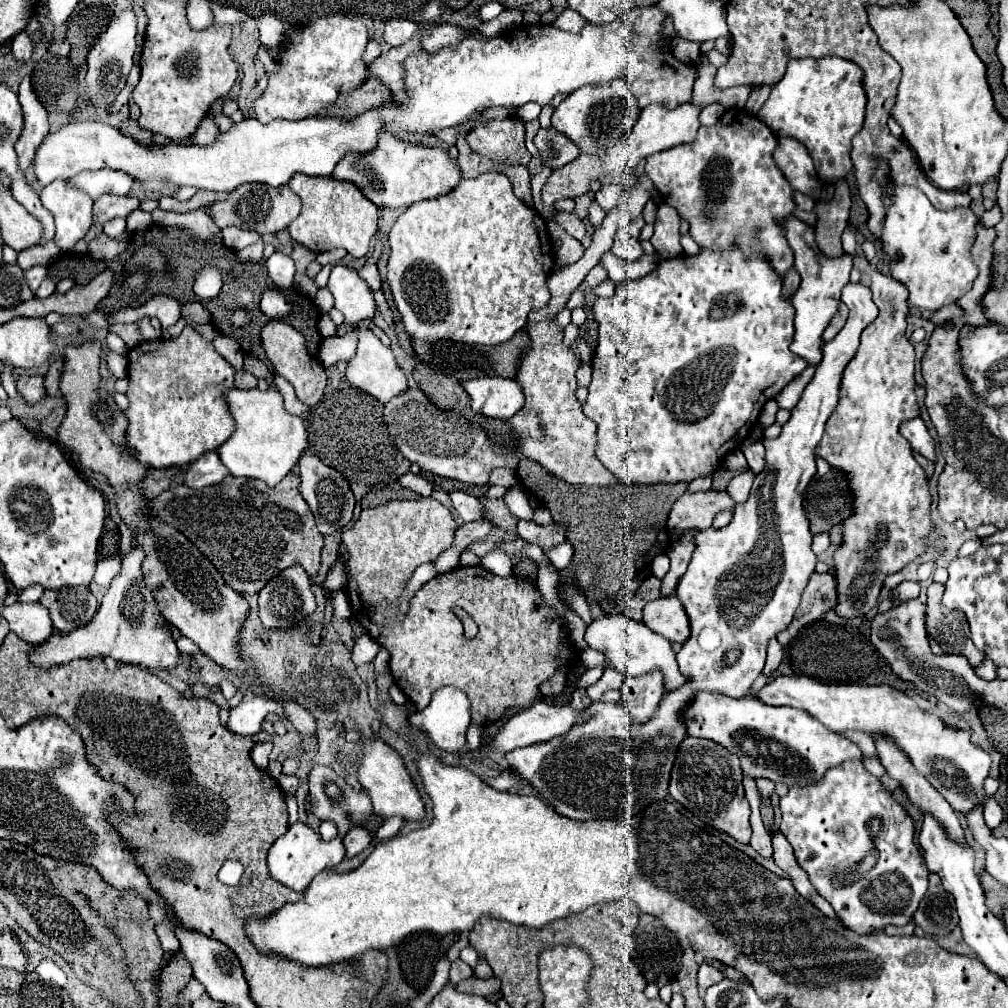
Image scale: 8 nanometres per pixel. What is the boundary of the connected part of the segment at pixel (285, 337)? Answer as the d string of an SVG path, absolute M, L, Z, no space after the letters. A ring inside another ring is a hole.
M269 321L263 329L261 329L261 343L265 347L265 353L269 357L269 361L275 365L277 373L281 377L285 377L297 391L297 397L307 405L313 407L321 401L325 385L327 385L327 375L325 369L321 365L319 359L311 357L307 347L305 347L305 337L293 329L291 325L283 323L283 321Z

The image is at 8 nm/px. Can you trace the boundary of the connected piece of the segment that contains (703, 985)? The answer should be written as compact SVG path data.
M703 963L703 965L699 967L699 973L697 973L697 981L699 981L699 989L701 989L701 991L709 989L711 985L719 983L721 979L723 979L723 973L721 973L719 969L715 969L713 965L707 965L707 963Z

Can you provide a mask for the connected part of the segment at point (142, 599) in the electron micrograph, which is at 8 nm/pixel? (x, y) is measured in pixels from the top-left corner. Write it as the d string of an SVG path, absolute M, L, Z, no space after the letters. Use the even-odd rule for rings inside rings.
M133 539L131 549L121 559L121 573L111 581L107 595L101 601L97 615L91 619L89 625L81 629L73 629L71 633L53 633L45 643L41 643L29 659L39 667L53 667L63 665L73 659L91 659L91 657L113 657L119 663L141 665L147 669L171 669L179 659L179 649L171 637L169 623L159 611L159 605L145 585L143 579L143 565L145 551Z

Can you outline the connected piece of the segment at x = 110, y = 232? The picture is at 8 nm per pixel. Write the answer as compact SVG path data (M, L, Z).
M111 219L105 223L105 235L107 237L121 237L125 233L125 219Z

